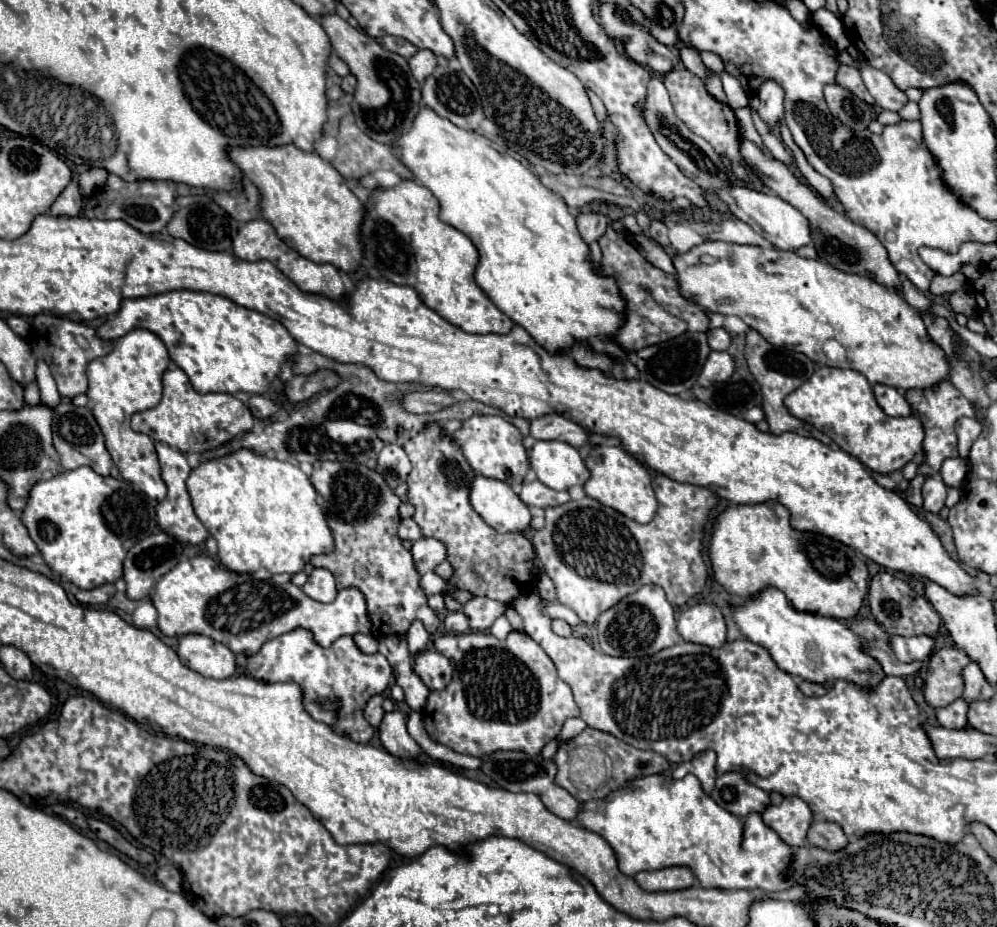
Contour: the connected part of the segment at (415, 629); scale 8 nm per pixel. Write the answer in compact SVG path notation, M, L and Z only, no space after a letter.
M415 621L415 623L411 625L411 629L407 631L407 645L409 645L409 653L411 653L411 655L421 653L421 651L427 647L427 641L429 641L429 635L427 635L425 627L421 625L421 621Z

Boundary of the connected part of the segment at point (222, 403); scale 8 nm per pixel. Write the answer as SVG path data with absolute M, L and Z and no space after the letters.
M167 369L163 373L163 399L155 409L135 413L131 417L133 431L149 435L153 441L167 443L181 453L205 453L217 449L231 439L243 437L255 425L249 407L229 393L197 393L181 369Z

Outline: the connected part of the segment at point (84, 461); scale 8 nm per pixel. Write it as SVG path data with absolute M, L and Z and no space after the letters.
M63 399L53 409L53 445L59 453L61 465L65 469L77 469L77 467L91 467L99 475L109 475L111 469L111 455L105 449L103 433L93 417L93 413L87 407L75 407L69 399Z

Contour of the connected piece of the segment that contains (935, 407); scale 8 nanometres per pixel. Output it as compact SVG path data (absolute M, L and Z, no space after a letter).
M947 379L935 383L933 387L927 389L909 389L905 393L905 399L911 403L913 413L921 419L925 427L925 441L923 441L923 451L927 453L927 461L921 465L923 475L937 475L941 471L941 465L949 457L959 457L957 453L957 435L955 435L955 423L959 417L975 417L977 407L969 403L959 389L955 389Z

